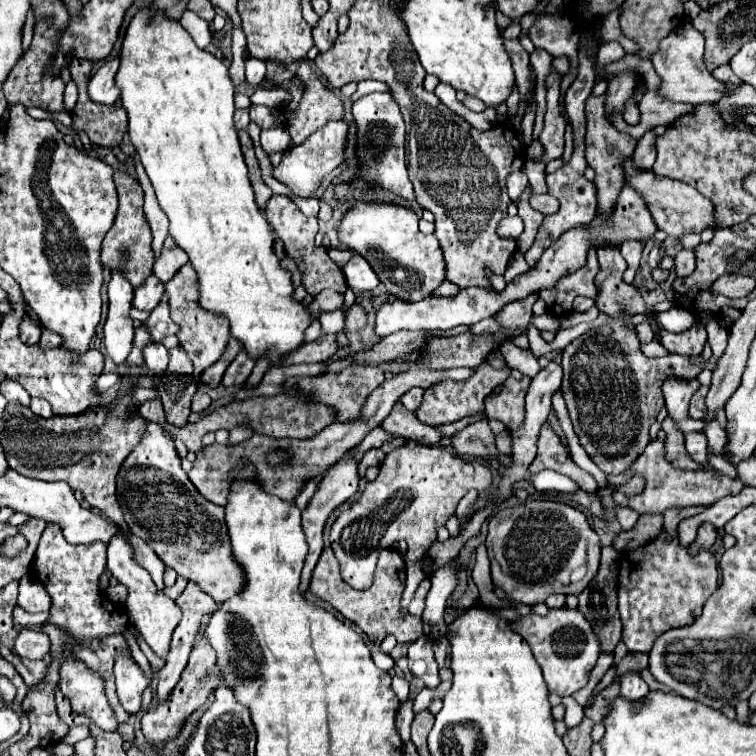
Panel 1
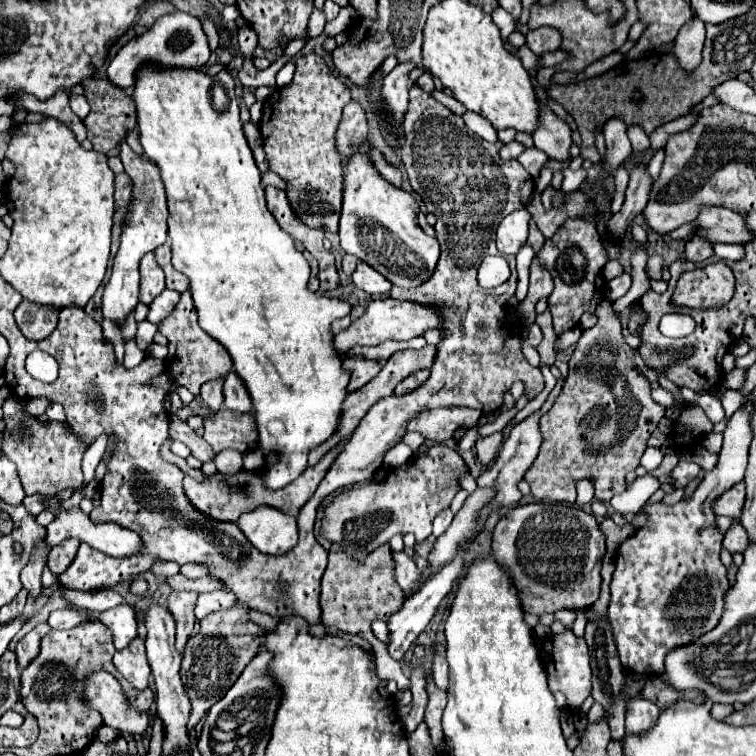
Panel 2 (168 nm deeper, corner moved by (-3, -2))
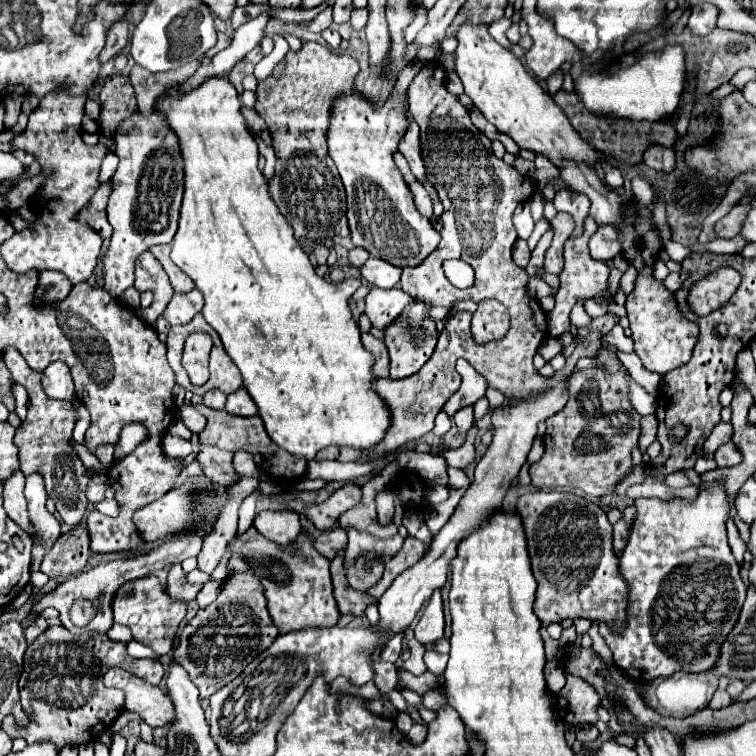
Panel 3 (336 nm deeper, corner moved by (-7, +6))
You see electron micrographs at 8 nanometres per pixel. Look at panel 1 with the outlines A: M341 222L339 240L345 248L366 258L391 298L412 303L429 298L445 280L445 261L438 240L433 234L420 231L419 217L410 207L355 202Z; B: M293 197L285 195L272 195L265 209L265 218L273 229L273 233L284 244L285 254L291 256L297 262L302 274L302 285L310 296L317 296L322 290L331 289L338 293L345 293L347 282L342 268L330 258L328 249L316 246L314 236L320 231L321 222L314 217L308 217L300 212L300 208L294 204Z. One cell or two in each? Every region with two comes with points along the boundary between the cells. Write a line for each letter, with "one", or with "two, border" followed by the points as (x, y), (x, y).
A: one
B: one

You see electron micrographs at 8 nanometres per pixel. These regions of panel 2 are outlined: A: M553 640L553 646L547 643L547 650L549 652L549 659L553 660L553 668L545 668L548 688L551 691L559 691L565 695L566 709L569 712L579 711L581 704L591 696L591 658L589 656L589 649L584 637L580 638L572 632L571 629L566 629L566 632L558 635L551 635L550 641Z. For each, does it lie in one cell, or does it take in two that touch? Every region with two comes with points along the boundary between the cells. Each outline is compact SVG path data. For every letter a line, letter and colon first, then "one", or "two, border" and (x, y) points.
A: one

